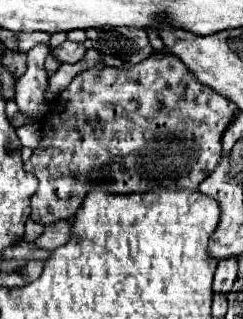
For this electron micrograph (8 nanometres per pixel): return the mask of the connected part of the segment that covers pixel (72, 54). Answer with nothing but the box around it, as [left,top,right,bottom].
[52,40,86,64]

